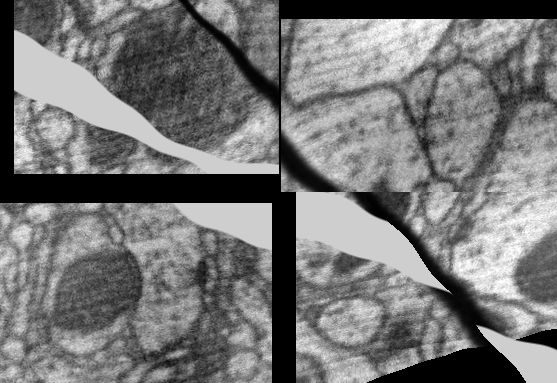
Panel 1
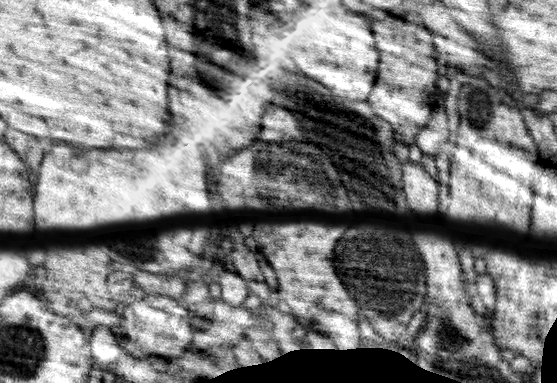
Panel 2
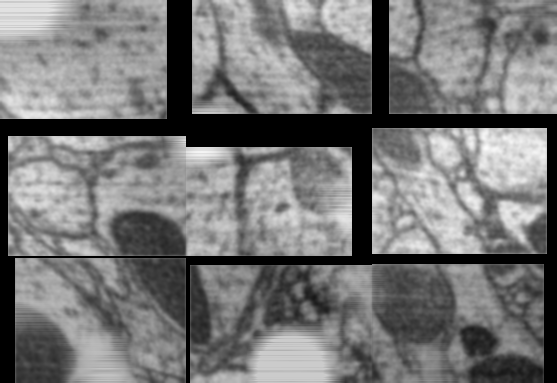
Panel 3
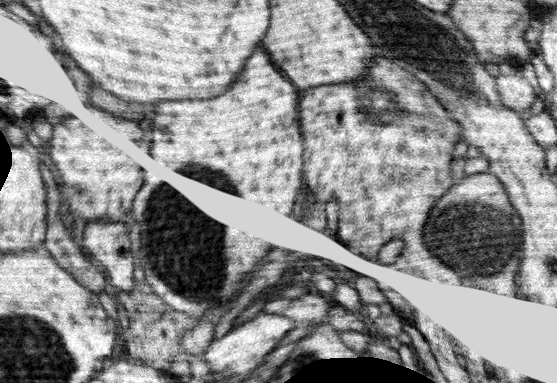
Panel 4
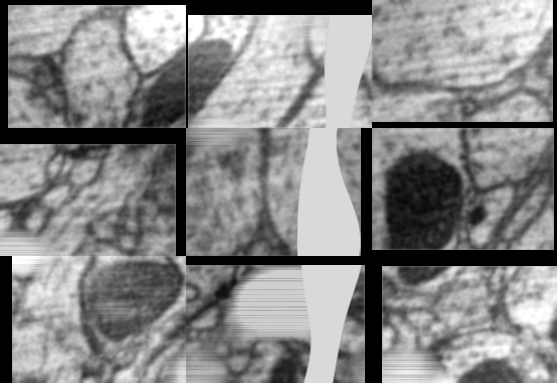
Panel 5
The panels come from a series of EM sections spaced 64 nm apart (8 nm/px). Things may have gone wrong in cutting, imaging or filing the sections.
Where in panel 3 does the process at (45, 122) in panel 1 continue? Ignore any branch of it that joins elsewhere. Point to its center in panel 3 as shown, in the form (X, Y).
(445, 153)

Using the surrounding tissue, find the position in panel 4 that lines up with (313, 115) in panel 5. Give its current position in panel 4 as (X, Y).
(266, 84)

